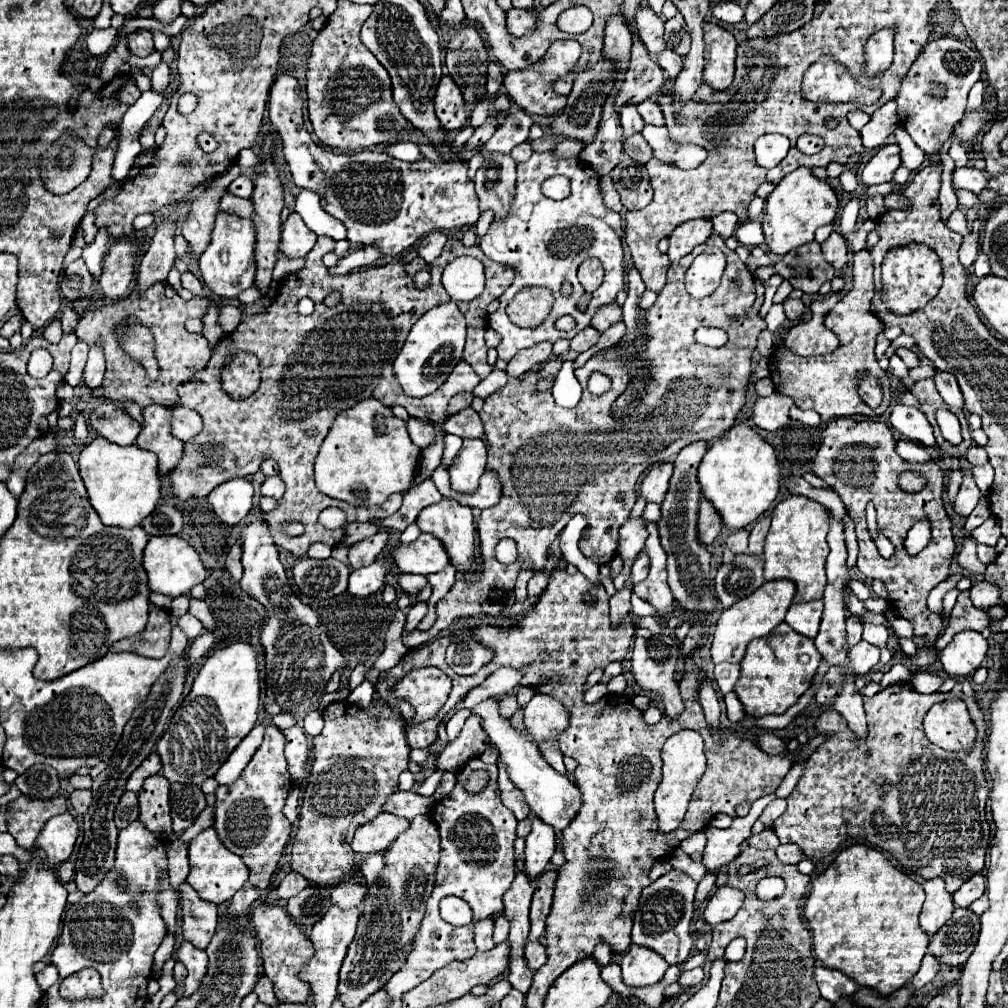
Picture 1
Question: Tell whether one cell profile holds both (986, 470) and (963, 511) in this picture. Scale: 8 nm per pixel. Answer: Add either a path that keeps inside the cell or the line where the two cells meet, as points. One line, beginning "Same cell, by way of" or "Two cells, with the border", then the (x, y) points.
Two cells, with the border (973, 468), (971, 470), (972, 477), (974, 478), (976, 485), (981, 489), (983, 496)

